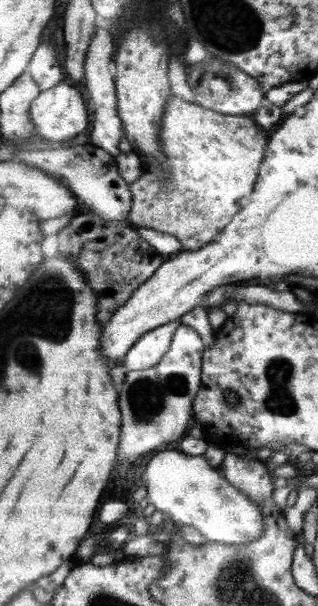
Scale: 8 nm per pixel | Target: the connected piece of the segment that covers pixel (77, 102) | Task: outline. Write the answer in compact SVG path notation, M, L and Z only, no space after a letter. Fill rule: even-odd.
M67 77L58 85L41 91L30 104L29 110L35 133L46 141L66 141L64 137L86 135L91 125L91 106L81 90Z

